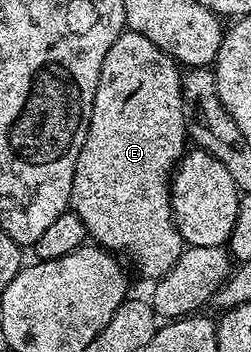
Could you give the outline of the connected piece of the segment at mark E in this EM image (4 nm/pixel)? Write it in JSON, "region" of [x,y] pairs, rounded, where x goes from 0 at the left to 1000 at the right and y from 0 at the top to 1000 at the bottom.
{"region":[[[522,85],[490,91],[406,165],[343,403],[295,472],[283,599],[327,619],[327,642],[394,702],[526,747],[594,801],[661,781],[741,702],[685,616],[685,491],[741,429],[733,398],[741,409],[757,386],[721,224],[721,185],[629,142],[598,108]]]}

